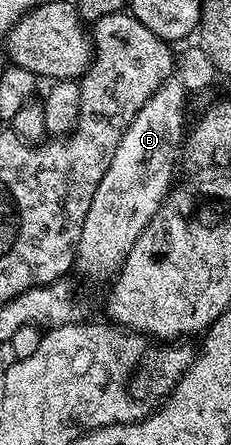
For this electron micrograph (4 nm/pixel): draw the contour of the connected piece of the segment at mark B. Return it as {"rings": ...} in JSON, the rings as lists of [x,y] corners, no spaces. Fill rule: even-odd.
{"rings":[[[171,77],[163,85],[159,85],[159,89],[149,98],[147,105],[139,109],[131,125],[127,125],[127,133],[123,133],[119,146],[115,149],[115,156],[111,159],[111,164],[107,167],[102,180],[99,181],[91,207],[87,211],[87,218],[83,221],[83,231],[80,233],[74,259],[74,270],[77,273],[80,272],[95,279],[116,274],[125,263],[127,253],[131,253],[135,241],[139,241],[151,217],[155,217],[155,213],[164,203],[165,196],[169,194],[175,183],[173,166],[177,163],[177,155],[179,159],[179,152],[183,147],[183,136],[187,131],[185,98],[187,98],[185,87],[176,77]]]}

